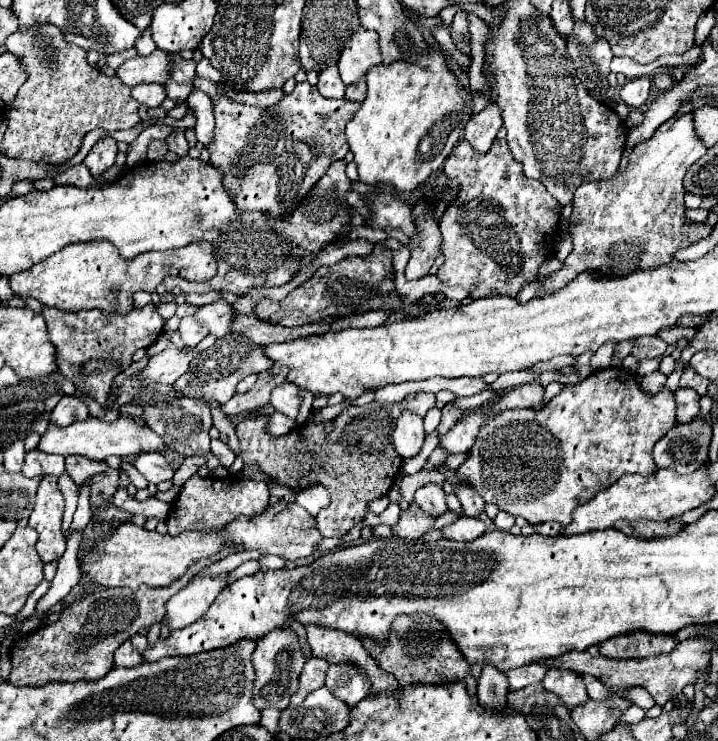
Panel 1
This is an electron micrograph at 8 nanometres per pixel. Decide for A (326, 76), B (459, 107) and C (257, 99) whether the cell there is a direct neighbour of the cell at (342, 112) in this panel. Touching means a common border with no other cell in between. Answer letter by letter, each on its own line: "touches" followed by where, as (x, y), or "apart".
A: touches (326, 96)
B: touches (345, 127)
C: touches (250, 104)

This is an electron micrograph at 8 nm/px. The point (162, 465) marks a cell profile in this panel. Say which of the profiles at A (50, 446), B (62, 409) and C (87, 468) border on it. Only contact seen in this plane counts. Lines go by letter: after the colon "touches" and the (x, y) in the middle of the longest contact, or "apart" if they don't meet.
A: touches (147, 452)
B: apart
C: apart

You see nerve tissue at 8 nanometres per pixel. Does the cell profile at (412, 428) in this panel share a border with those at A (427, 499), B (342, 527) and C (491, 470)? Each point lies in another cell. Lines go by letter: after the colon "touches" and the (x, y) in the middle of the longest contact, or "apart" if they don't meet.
A: apart
B: touches (394, 428)
C: apart

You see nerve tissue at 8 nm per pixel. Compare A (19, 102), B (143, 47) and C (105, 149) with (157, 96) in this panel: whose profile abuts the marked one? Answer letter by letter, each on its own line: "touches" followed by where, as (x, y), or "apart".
A: touches (131, 97)
B: apart
C: apart

